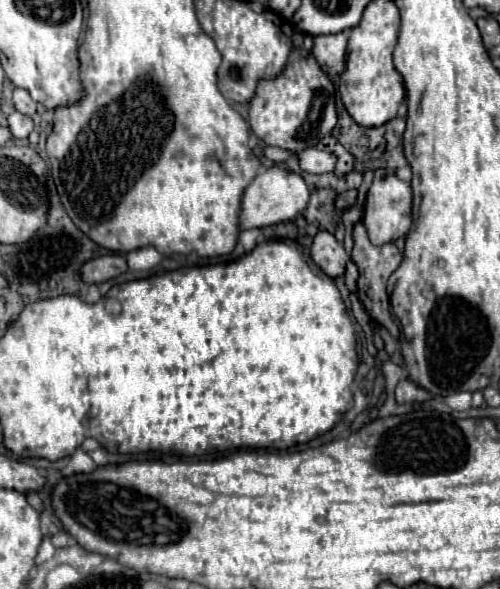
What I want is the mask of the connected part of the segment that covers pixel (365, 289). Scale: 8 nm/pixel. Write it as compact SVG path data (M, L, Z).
M357 222L353 226L353 240L355 240L355 248L353 248L353 260L359 268L359 278L357 278L357 296L359 300L363 302L365 310L369 312L369 316L385 326L389 330L389 334L393 338L399 336L399 328L395 324L395 320L391 318L391 312L389 312L389 296L387 296L387 290L385 290L385 284L387 284L387 278L397 270L397 266L401 264L401 252L395 248L395 244L385 244L385 246L373 246L367 238L367 230L363 226L363 222Z

